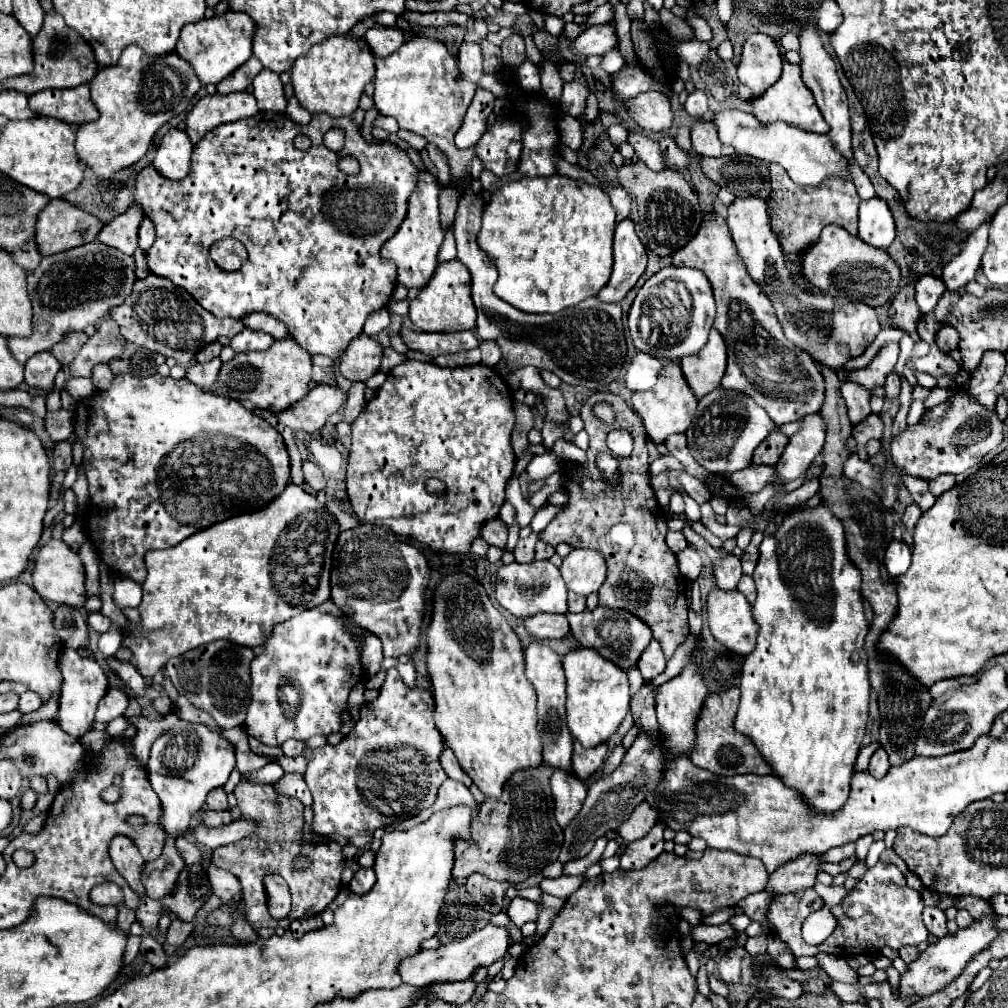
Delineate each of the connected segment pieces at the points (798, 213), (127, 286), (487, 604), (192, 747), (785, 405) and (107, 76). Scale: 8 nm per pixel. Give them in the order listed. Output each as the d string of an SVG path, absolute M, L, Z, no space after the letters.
M769 164L769 172L771 172L769 174L771 176L771 192L769 192L767 208L769 208L771 228L773 228L773 232L777 232L777 240L781 244L781 248L785 250L785 258L791 262L789 270L791 270L795 284L805 292L817 294L819 290L815 286L811 286L801 276L803 250L819 240L819 234L827 224L837 224L837 226L845 228L847 232L851 232L853 236L857 234L857 208L859 208L861 200L857 196L855 184L851 180L831 178L831 180L823 182L819 188L801 190L799 186L795 186L791 182L787 172L779 164Z
M99 240L83 244L53 256L45 256L29 282L29 298L33 304L33 334L29 338L11 338L9 350L25 364L33 354L51 350L67 332L83 332L87 326L97 326L111 308L123 304L135 284L135 260L105 246Z
M463 572L449 574L449 578L437 586L433 618L427 628L427 640L427 666L433 682L437 728L443 734L445 744L455 752L465 774L469 774L469 778L485 794L485 798L501 798L503 784L513 772L543 766L535 692L525 678L521 642L503 614L493 606L485 588L475 578Z
M181 720L169 732L159 736L151 748L147 772L153 790L161 800L159 826L165 830L165 834L179 838L181 834L189 832L191 820L203 810L207 794L225 786L233 768L235 748L221 736L219 730Z
M703 214L697 236L673 254L673 264L701 270L713 286L717 300L715 330L721 332L727 346L727 372L721 380L721 388L747 394L761 404L779 426L819 412L825 398L825 382L817 362L801 348L785 346L785 334L773 304L749 276L743 260L737 256L727 222L719 214Z
M135 44L125 48L121 60L115 66L101 68L89 84L91 98L101 116L77 128L77 156L89 164L101 180L109 180L117 170L133 166L147 154L155 132L173 116L185 112L201 86L193 68L189 68L177 52L149 56Z

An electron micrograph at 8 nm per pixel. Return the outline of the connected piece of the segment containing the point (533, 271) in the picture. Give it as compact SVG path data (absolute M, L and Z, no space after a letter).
M553 174L541 178L525 178L501 186L485 206L483 226L477 234L481 250L487 252L499 272L495 294L511 306L531 314L555 314L565 308L577 306L609 282L613 270L613 232L615 210L601 188L583 180Z

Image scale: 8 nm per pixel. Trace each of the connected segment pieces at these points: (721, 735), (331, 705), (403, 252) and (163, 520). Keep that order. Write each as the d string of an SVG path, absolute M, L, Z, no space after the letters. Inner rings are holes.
M731 686L723 692L713 692L705 700L705 708L697 720L697 746L689 754L691 762L699 768L705 768L717 776L735 776L735 774L771 774L771 768L765 764L761 752L753 740L747 740L745 734L733 728L733 720L739 704L739 688Z
M331 600L321 606L309 608L285 624L275 626L273 636L265 642L265 650L251 662L251 704L247 710L245 728L249 736L257 738L267 746L281 746L285 740L307 740L311 736L329 736L341 728L341 712L347 708L347 696L355 682L363 680L361 668L361 644L345 632L343 620L345 612L337 608Z
M421 170L417 178L417 188L409 198L409 208L407 208L405 220L401 222L401 228L397 228L395 236L391 236L381 248L381 256L397 264L397 282L407 288L423 288L431 280L437 268L437 252L443 242L443 228L439 222L437 198L439 198L437 178L431 172Z
M129 374L115 376L109 390L99 390L91 398L85 398L77 404L73 438L85 446L83 464L85 464L85 474L87 474L87 482L89 482L89 496L91 496L91 516L87 516L85 530L87 530L89 538L95 542L101 560L117 574L129 576L139 584L143 584L143 580L145 580L143 556L149 550L177 546L179 542L183 542L191 534L199 532L203 528L209 528L215 522L223 522L223 520L227 520L231 516L239 516L243 512L259 510L259 508L267 506L267 502L281 496L281 492L285 490L285 486L291 480L289 478L291 462L289 462L289 452L285 448L283 436L269 422L265 422L263 418L259 418L255 412L247 410L245 406L241 406L233 398L205 392L205 390L197 388L195 384L191 384L189 380L173 380L171 376L167 376L167 378L163 378L159 374L153 374L149 378L133 378Z

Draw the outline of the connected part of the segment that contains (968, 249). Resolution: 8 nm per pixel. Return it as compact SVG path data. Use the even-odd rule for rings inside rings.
M989 222L981 224L965 242L963 250L959 256L955 256L941 274L941 280L945 282L947 290L959 290L967 282L971 282L977 274L977 268L981 264L981 256L987 248L987 232L989 232Z

